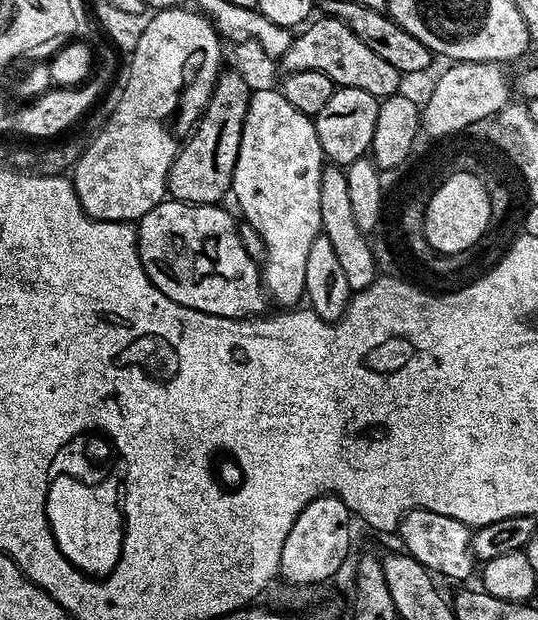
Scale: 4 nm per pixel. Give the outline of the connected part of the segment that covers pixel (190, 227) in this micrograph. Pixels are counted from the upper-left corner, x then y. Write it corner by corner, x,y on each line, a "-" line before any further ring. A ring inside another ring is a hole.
166,198
159,206
150,210
136,225
137,249
147,270
147,278
167,298
207,314
239,320
253,318
266,311
267,293
261,282
261,268
258,261
247,254
237,233
237,224
225,206
216,204
184,204
181,200

